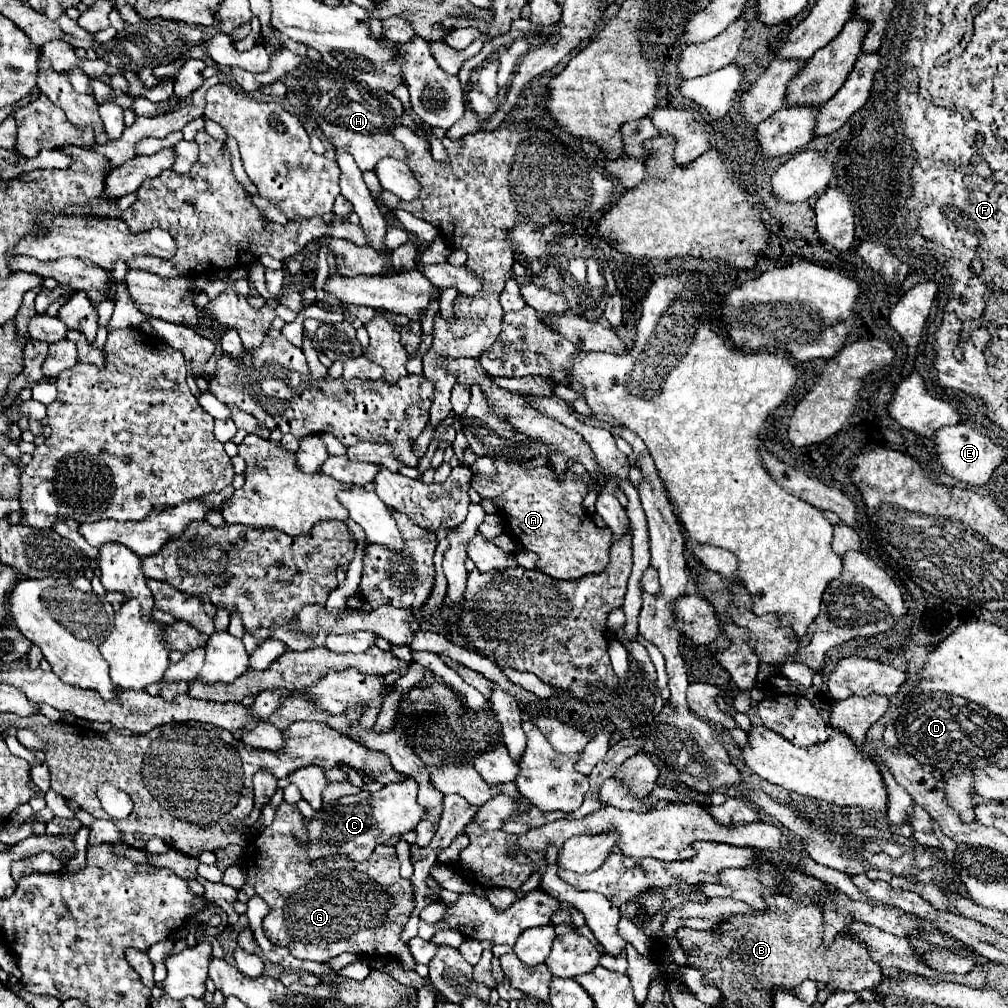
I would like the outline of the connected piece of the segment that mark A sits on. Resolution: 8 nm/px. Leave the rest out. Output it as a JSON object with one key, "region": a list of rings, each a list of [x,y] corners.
{"region":[[[495,460],[497,480],[485,480],[473,476],[471,486],[481,498],[491,498],[505,522],[505,528],[515,536],[525,550],[539,554],[539,570],[557,580],[575,580],[587,574],[599,574],[609,564],[607,550],[613,544],[613,536],[607,528],[597,528],[591,522],[589,512],[581,506],[589,486],[577,478],[573,468],[563,472],[563,480],[557,478],[549,466],[525,470],[519,464]]]}

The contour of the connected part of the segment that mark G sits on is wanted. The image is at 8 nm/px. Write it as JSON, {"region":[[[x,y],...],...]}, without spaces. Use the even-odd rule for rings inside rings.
{"region":[[[281,802],[275,820],[267,826],[247,848],[243,854],[243,870],[245,882],[251,884],[261,896],[267,906],[271,908],[269,914],[263,918],[263,932],[265,936],[275,942],[277,946],[287,948],[295,958],[313,960],[313,962],[327,962],[343,952],[363,956],[363,958],[383,958],[395,960],[409,970],[415,970],[417,962],[409,952],[409,944],[401,940],[401,932],[409,922],[415,910],[415,896],[411,880],[401,878],[399,874],[399,860],[393,846],[377,846],[373,856],[367,862],[353,862],[343,854],[309,860],[307,848],[301,846],[301,840],[309,840],[307,822],[301,818],[297,806]]]}

